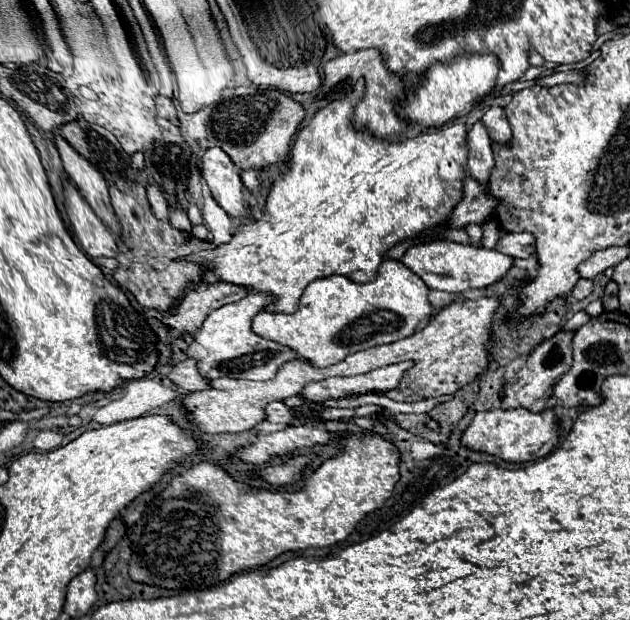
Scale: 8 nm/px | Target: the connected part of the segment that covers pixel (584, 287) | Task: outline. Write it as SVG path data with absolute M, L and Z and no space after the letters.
M579 279L579 283L573 287L573 291L571 291L571 297L575 297L575 299L585 299L589 293L593 291L593 281L591 279Z

